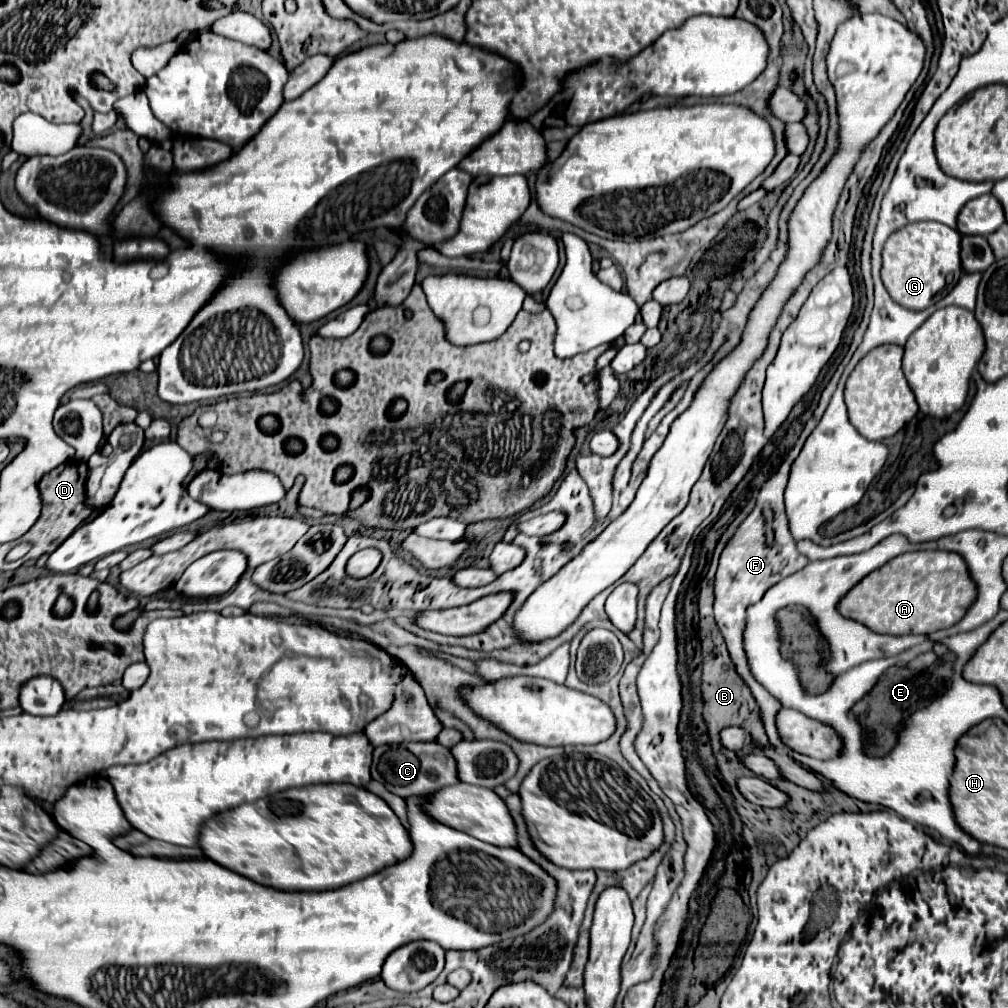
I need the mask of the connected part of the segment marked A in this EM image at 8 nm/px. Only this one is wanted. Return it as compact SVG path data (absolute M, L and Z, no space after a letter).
M919 550L905 552L897 558L889 560L885 566L867 574L857 586L853 586L837 604L841 616L865 624L869 630L877 634L931 634L935 630L943 630L953 626L965 612L969 604L975 600L975 584L969 578L969 570L965 560L959 554L945 550Z

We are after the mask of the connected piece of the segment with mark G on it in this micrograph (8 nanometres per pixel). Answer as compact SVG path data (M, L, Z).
M913 222L893 232L883 246L881 280L889 296L903 308L925 310L963 276L959 260L961 234L941 222Z

